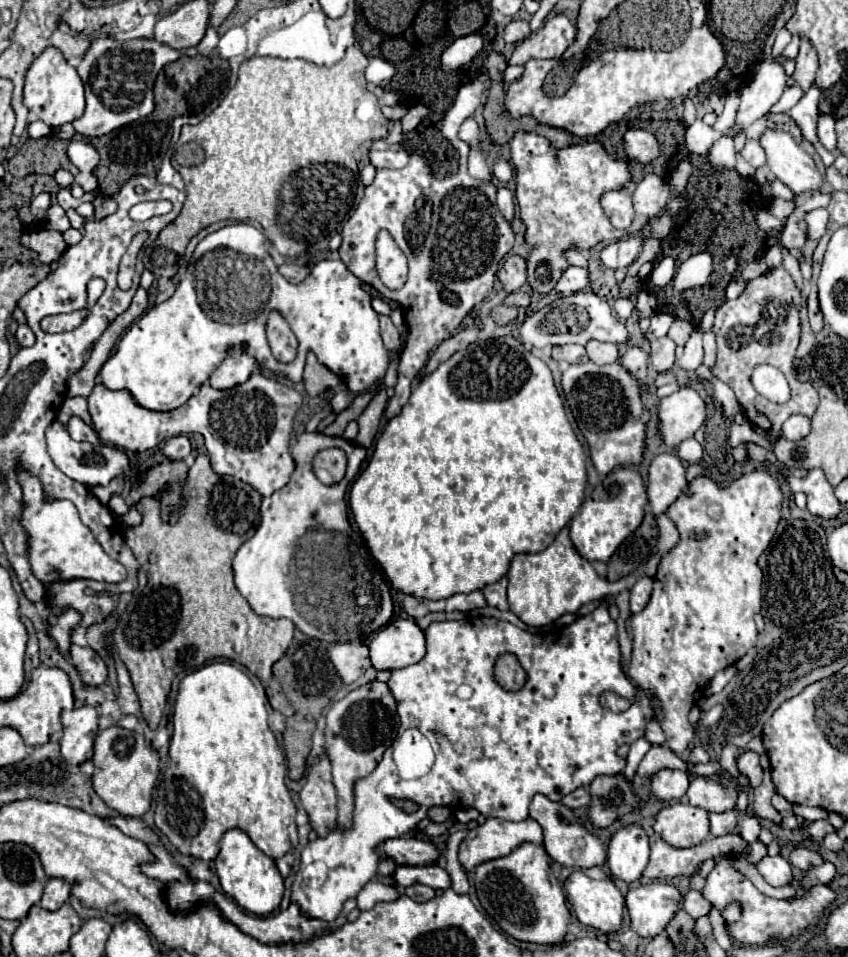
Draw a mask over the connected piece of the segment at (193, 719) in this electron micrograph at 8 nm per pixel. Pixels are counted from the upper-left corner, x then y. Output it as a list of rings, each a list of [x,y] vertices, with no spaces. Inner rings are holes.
[[[212,662],[188,674],[180,682],[174,706],[174,734],[170,740],[168,768],[156,788],[156,828],[170,840],[170,844],[186,856],[214,860],[218,856],[218,842],[230,828],[244,830],[250,840],[272,860],[292,852],[298,844],[296,806],[284,784],[286,756],[278,746],[266,712],[266,696],[254,686],[248,674],[230,662]]]

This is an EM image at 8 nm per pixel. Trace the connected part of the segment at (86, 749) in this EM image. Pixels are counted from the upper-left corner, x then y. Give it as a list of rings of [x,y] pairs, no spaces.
[[[92,706],[62,712],[64,734],[60,740],[62,758],[70,764],[82,764],[92,758],[94,736],[98,734],[98,712]]]

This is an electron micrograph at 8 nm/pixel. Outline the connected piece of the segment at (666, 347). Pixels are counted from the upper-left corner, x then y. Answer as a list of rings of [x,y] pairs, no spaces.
[[[668,336],[652,342],[650,364],[656,372],[668,372],[674,366],[674,348],[676,348],[676,344]]]

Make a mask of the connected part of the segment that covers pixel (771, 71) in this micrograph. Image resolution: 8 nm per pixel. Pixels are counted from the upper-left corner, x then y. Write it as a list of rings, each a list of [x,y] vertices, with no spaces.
[[[768,58],[756,68],[754,80],[742,88],[742,100],[736,114],[736,122],[732,132],[742,132],[752,122],[768,114],[768,110],[780,100],[786,88],[786,74],[784,74],[784,58],[778,60]]]

